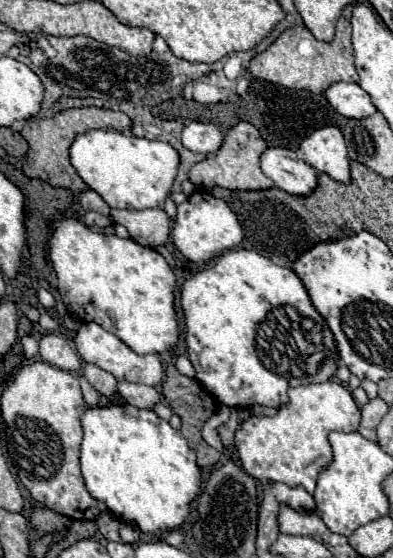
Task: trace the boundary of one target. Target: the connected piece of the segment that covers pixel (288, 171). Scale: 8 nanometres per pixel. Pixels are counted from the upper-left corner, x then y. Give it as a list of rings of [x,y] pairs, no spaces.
[[[266,148],[262,152],[262,158],[260,158],[260,166],[262,166],[262,172],[274,180],[274,184],[288,192],[288,194],[294,194],[294,196],[306,196],[310,194],[314,188],[316,188],[316,170],[306,164],[294,150],[288,150],[288,148]]]

